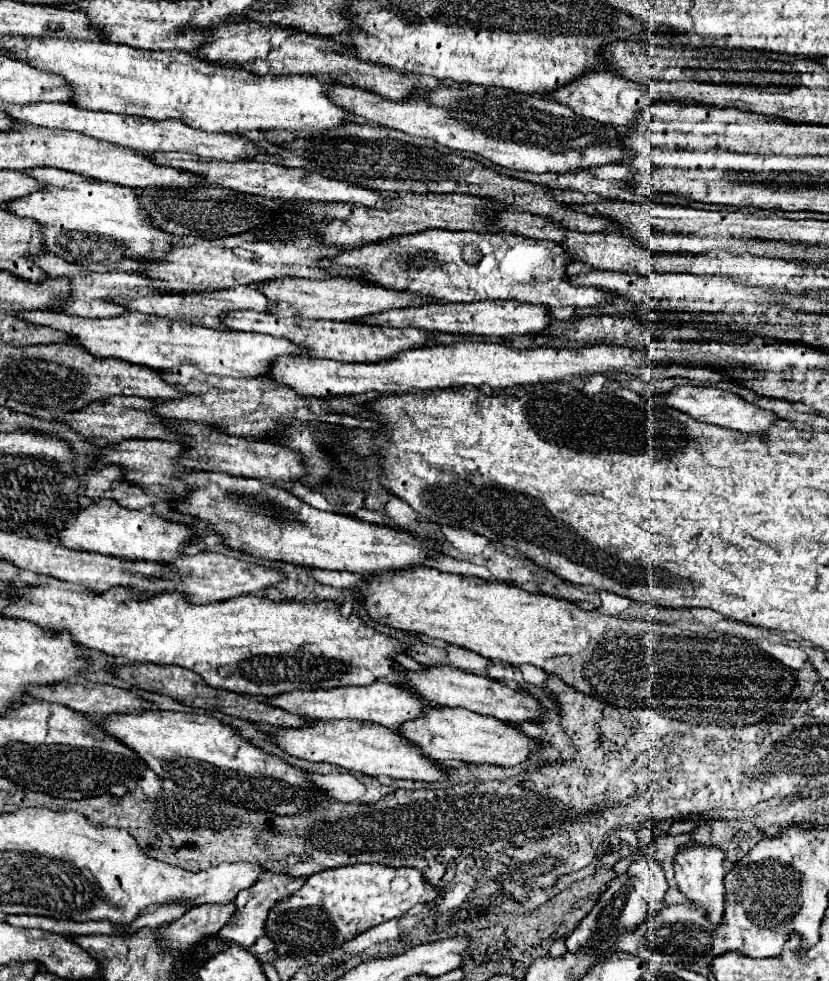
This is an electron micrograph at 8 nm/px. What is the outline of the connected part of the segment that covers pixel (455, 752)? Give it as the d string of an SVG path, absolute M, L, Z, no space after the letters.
M427 705L423 715L399 725L399 735L415 745L425 757L433 761L463 761L463 763L487 763L513 767L527 761L529 753L537 749L537 741L523 735L515 727L501 723L493 717L483 717L459 707Z

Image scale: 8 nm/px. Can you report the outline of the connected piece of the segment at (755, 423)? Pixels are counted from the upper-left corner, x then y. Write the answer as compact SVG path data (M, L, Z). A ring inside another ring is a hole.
M681 385L671 389L665 395L665 403L681 413L691 415L693 419L699 419L701 423L709 423L709 425L717 425L717 427L725 427L725 429L733 429L733 431L741 431L741 433L759 433L759 431L767 431L767 427L777 423L777 417L769 411L759 409L753 403L743 401L741 397L723 391L723 389L715 389L715 387L693 387L693 385Z

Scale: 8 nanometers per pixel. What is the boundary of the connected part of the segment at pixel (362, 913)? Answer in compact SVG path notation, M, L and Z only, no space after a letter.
M347 865L347 867L335 867L327 871L313 873L307 877L305 885L295 891L291 899L281 901L275 905L275 909L269 913L267 919L267 935L275 941L277 949L289 949L297 951L299 955L323 955L331 949L341 947L345 941L357 937L359 933L385 923L389 919L401 917L405 911L409 911L417 903L433 903L437 897L441 897L441 889L427 883L417 869L411 867L399 867L391 869L387 865Z

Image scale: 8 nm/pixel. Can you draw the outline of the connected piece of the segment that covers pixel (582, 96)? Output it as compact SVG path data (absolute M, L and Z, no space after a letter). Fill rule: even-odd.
M585 71L575 81L559 87L557 91L551 91L549 97L561 105L567 105L577 115L595 119L599 123L623 125L623 127L631 127L631 119L635 119L635 111L651 103L645 85L627 83L627 79L619 79L619 75L611 75L611 71Z

